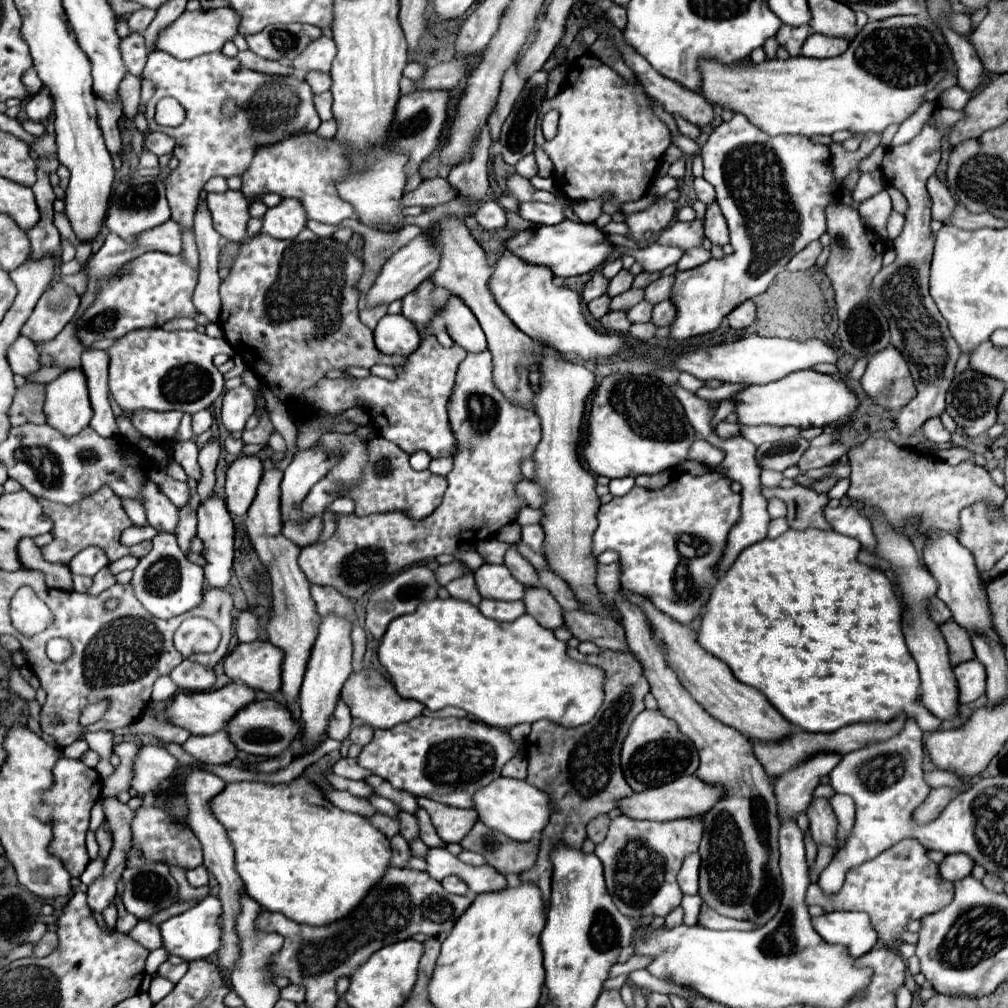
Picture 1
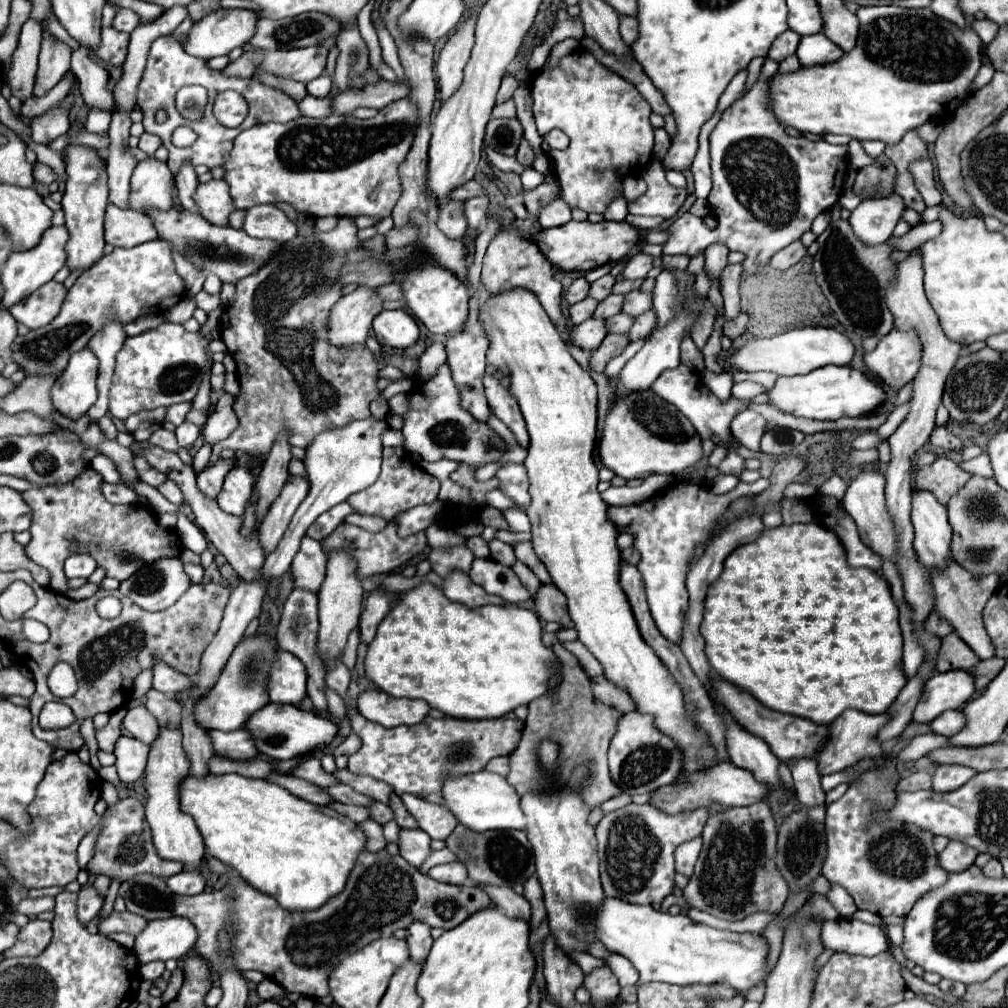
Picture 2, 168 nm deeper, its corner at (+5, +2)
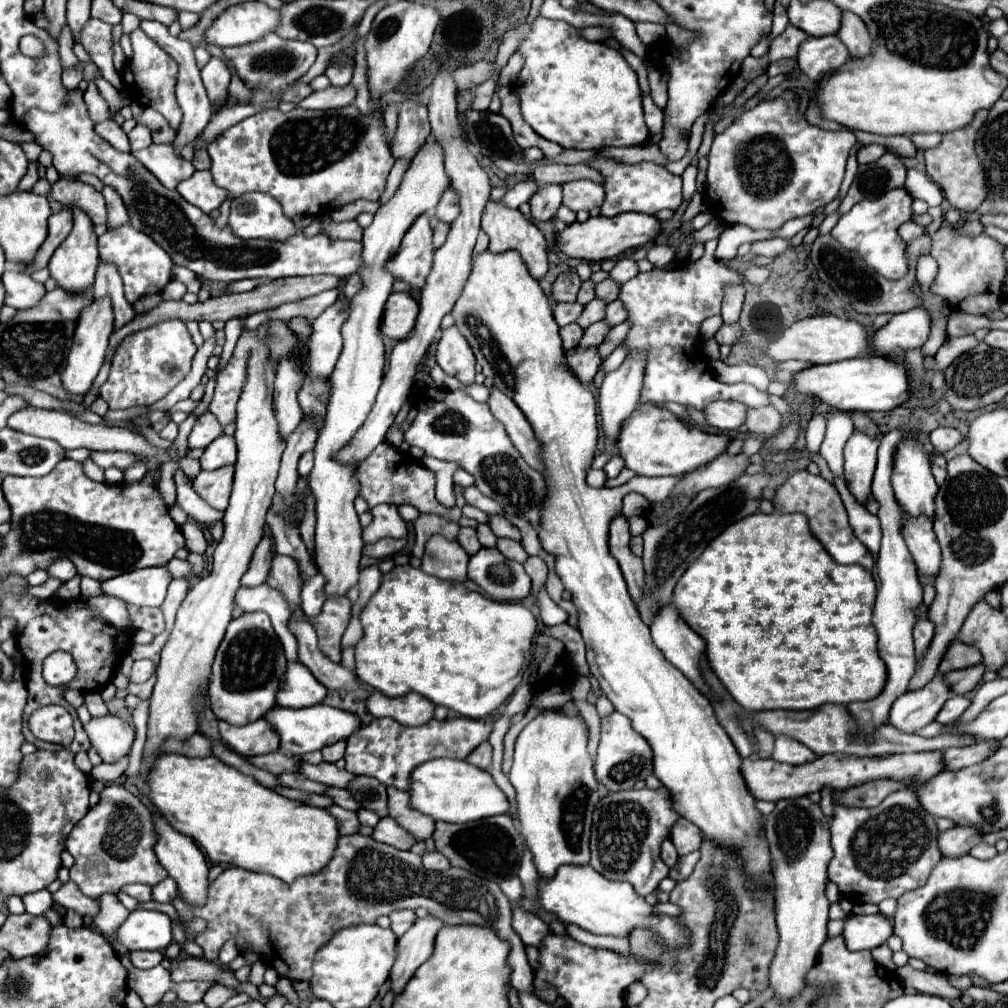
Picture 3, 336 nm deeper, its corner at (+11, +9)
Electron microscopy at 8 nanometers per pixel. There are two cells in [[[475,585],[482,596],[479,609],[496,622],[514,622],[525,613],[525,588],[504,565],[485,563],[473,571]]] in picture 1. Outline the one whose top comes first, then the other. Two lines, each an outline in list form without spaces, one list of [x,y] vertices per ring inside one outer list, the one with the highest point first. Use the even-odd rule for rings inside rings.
[[[485,563],[473,571],[475,585],[483,599],[523,600],[525,588],[504,565]]]
[[[482,599],[479,605],[480,612],[496,622],[514,622],[525,613],[523,600],[503,601]]]

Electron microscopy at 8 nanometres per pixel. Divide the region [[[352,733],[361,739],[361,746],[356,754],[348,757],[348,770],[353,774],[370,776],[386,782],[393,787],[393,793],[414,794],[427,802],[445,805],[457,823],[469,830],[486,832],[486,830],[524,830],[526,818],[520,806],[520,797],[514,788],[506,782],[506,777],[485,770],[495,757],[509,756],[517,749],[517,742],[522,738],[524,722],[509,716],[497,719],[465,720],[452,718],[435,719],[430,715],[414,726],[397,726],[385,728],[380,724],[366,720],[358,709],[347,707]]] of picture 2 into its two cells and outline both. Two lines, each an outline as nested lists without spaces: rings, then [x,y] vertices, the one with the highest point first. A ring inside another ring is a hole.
[[[347,707],[352,733],[361,739],[356,754],[348,757],[348,770],[353,774],[370,776],[393,787],[393,793],[414,794],[427,802],[442,804],[441,794],[448,777],[476,773],[485,769],[495,757],[509,756],[517,749],[522,738],[524,722],[509,716],[497,719],[465,720],[452,718],[435,719],[430,715],[414,726],[385,728],[366,720],[358,709]]]
[[[488,770],[462,774],[460,777],[448,777],[441,789],[442,805],[449,810],[457,823],[469,830],[524,830],[526,818],[520,806],[520,797],[514,788],[506,782],[506,777]]]

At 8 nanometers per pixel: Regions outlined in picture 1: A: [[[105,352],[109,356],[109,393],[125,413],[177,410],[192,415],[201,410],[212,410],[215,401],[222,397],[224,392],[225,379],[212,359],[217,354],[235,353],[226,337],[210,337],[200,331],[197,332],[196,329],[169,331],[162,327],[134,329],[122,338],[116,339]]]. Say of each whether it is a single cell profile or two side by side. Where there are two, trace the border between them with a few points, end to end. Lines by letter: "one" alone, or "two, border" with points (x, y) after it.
A: one

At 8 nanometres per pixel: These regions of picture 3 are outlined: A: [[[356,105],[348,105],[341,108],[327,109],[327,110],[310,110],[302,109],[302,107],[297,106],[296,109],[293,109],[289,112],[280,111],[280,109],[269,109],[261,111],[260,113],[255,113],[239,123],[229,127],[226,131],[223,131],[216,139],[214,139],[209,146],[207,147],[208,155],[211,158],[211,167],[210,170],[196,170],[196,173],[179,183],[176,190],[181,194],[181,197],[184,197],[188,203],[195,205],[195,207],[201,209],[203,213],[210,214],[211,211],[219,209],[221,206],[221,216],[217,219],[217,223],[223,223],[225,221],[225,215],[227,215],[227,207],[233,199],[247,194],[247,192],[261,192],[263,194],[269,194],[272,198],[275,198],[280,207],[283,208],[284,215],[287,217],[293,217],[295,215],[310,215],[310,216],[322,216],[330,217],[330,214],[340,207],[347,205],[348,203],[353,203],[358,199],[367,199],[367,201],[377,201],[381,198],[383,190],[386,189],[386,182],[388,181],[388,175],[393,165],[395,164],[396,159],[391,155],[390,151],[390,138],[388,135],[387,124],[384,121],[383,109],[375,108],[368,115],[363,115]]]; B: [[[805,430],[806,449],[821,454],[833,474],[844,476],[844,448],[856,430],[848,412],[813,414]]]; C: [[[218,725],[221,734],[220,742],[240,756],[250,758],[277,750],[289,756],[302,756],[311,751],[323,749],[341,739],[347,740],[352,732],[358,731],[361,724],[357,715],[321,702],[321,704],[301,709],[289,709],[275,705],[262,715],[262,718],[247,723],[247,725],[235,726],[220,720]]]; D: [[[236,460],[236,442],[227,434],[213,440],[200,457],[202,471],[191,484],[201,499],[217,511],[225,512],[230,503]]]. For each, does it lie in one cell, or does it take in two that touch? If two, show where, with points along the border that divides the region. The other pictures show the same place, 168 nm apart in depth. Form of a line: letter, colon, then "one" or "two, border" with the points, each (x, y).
A: two, border (210, 170), (214, 182), (225, 193), (221, 205)
B: two, border (827, 415), (825, 434), (818, 452)
C: two, border (262, 717), (278, 737), (280, 749)
D: two, border (233, 464), (227, 463), (212, 470), (202, 471)

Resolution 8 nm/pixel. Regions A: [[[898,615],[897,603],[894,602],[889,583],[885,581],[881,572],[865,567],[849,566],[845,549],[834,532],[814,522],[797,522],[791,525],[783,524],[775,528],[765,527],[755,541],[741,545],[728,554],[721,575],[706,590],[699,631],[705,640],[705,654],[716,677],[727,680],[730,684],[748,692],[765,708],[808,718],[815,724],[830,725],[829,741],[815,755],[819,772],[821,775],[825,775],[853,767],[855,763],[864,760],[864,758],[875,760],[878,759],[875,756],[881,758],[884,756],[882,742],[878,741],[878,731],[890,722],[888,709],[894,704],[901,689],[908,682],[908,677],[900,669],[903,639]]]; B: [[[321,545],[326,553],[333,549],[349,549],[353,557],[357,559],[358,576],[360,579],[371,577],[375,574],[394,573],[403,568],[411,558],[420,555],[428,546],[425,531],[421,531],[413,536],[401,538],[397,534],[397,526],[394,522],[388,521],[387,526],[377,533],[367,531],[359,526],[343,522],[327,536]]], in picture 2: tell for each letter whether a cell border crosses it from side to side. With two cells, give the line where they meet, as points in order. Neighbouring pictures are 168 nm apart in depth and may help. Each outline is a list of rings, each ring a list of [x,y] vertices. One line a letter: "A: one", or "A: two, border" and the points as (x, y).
A: two, border (888, 711), (874, 714), (848, 708), (829, 724)
B: one

